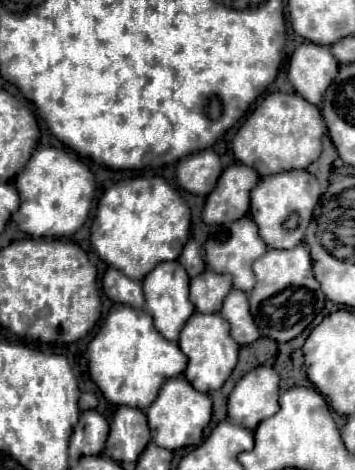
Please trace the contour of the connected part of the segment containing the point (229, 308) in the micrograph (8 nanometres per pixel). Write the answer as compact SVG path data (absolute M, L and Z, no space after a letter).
M230 290L230 296L226 296L224 306L222 306L222 318L230 322L230 336L244 346L252 344L260 334L258 328L250 316L250 306L248 306L248 296L242 290Z

